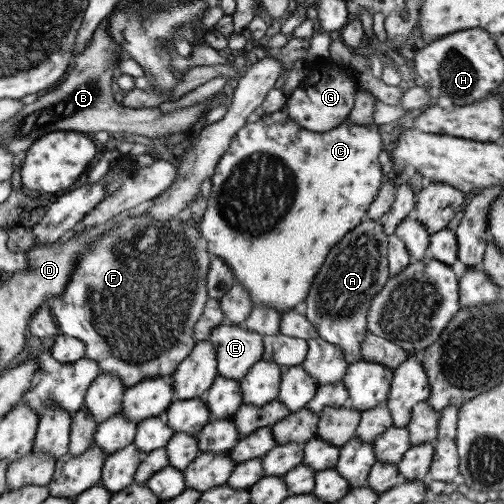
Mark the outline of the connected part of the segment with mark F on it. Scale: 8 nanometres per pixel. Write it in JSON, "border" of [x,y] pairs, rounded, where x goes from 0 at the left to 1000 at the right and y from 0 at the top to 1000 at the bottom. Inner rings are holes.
{"border":[[[256,421],[252,433],[244,427],[244,435],[234,435],[228,442],[232,442],[232,448],[224,448],[216,460],[200,464],[177,488],[177,496],[165,496],[157,504],[153,528],[145,532],[147,540],[139,546],[139,560],[131,565],[129,575],[113,591],[93,591],[89,603],[111,637],[115,659],[165,681],[167,708],[177,710],[177,714],[188,714],[198,740],[232,746],[240,754],[244,770],[250,772],[260,770],[264,762],[272,762],[280,754],[292,754],[292,750],[337,746],[349,732],[349,726],[379,698],[387,679],[383,671],[385,643],[399,627],[413,593],[411,573],[407,573],[407,548],[415,532],[417,506],[411,500],[407,478],[393,460],[393,452],[385,452],[373,440],[361,442],[351,433],[304,448],[304,440],[300,440],[300,435],[294,433],[288,421],[276,421],[276,425]]]}

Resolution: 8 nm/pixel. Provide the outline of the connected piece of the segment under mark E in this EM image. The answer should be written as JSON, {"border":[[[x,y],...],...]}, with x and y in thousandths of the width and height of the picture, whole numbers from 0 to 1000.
{"border":[[[440,641],[415,661],[413,675],[427,690],[431,744],[476,756],[490,734],[520,710],[518,663],[470,643]]]}

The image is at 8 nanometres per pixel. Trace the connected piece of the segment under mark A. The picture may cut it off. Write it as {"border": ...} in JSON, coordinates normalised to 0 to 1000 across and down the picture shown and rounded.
{"border":[[[726,433],[657,490],[597,607],[605,631],[625,651],[629,667],[673,687],[688,724],[718,714],[712,683],[724,667],[728,619],[740,587],[768,562],[770,466],[750,437]]]}

